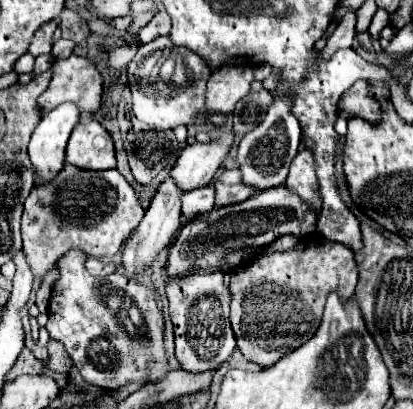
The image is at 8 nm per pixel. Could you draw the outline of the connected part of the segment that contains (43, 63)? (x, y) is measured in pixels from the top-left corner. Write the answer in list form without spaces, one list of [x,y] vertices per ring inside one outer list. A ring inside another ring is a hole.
[[[51,53],[42,54],[35,58],[34,73],[39,74],[50,69],[54,62],[54,57]]]

